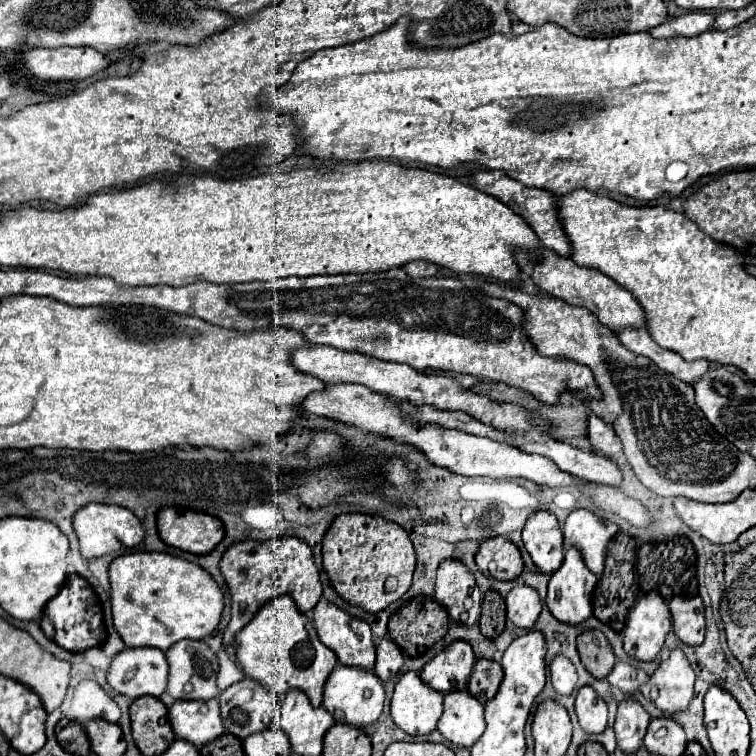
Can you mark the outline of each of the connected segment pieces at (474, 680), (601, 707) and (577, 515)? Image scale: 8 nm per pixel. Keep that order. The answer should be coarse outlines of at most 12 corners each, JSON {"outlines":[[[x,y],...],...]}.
{"outlines":[[[476,659],[468,691],[480,703],[498,693],[500,663]],[[590,685],[578,689],[582,729],[602,733],[608,707]],[[588,509],[564,521],[564,547],[580,549],[588,569],[602,575],[616,523]]]}

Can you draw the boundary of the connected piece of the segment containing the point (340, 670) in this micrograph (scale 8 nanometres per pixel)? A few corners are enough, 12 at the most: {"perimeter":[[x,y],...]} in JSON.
{"perimeter":[[336,665],[322,705],[364,729],[382,713],[374,671]]}

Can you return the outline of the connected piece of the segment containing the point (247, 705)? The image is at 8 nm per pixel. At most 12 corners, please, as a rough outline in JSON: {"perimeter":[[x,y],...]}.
{"perimeter":[[258,681],[220,691],[228,733],[246,739],[280,720],[281,701]]}

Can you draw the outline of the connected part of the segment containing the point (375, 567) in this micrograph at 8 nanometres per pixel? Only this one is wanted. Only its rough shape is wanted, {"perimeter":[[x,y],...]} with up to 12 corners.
{"perimeter":[[338,515],[322,559],[338,595],[378,613],[412,585],[406,529]]}

